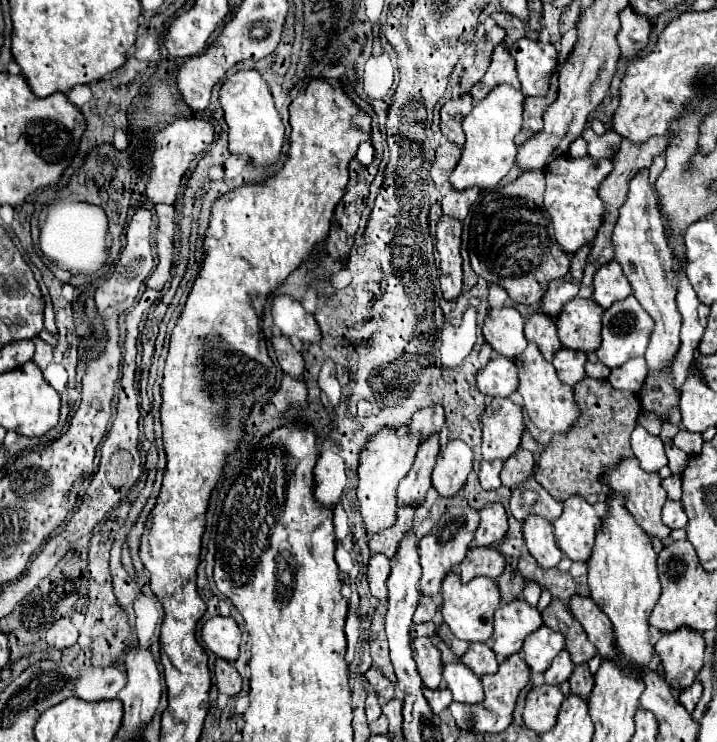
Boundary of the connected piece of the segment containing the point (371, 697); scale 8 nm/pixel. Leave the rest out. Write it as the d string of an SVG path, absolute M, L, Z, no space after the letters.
M367 694L365 712L367 712L367 722L375 722L381 716L381 704L379 704L379 698L375 694Z

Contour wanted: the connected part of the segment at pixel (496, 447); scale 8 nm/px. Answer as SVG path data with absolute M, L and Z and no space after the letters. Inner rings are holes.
M491 398L481 414L483 430L483 458L507 460L521 444L523 414L511 398Z

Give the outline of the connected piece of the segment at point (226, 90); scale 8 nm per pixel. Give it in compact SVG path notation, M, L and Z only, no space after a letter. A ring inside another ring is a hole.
M243 70L225 78L219 88L219 104L223 108L223 120L229 126L229 150L233 154L247 154L257 166L275 164L285 142L285 128L261 74L257 70Z

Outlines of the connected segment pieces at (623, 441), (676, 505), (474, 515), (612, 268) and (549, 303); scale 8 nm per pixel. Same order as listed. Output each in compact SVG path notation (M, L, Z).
M583 378L573 386L581 416L565 436L555 434L543 450L535 470L535 480L557 500L563 502L573 494L583 496L589 504L607 500L607 484L603 482L607 468L615 468L621 460L633 458L629 436L637 424L641 402L633 392L615 390L607 380Z
M667 500L663 506L663 522L673 528L685 528L687 526L687 514L683 510L681 500Z
M467 504L461 506L449 506L447 512L439 518L439 522L433 526L433 530L419 540L419 564L423 568L423 576L419 580L421 594L425 596L437 596L439 594L439 584L443 576L457 564L467 554L469 542L473 540L473 534L479 526L479 512Z
M611 260L611 262L603 264L595 272L593 286L595 286L593 300L601 308L609 308L613 302L623 300L623 298L627 298L631 294L629 280L627 280L627 276L623 276L623 270L619 268L617 260Z
M559 278L559 280L553 280L543 296L543 310L549 314L549 316L557 316L557 312L577 296L579 292L579 284L573 282L571 278Z

